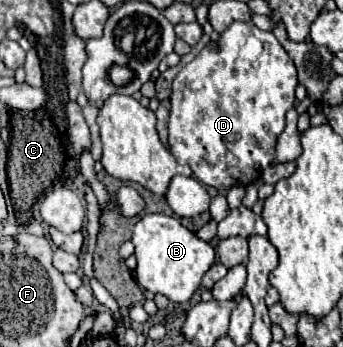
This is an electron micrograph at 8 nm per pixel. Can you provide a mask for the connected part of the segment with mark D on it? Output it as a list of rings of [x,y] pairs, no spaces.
[[[234,22],[226,28],[218,42],[206,44],[198,56],[188,62],[172,82],[170,94],[170,152],[180,164],[188,164],[206,186],[230,188],[246,186],[260,178],[262,170],[272,164],[274,148],[284,130],[284,116],[294,106],[296,66],[272,32],[264,32],[252,22]]]

